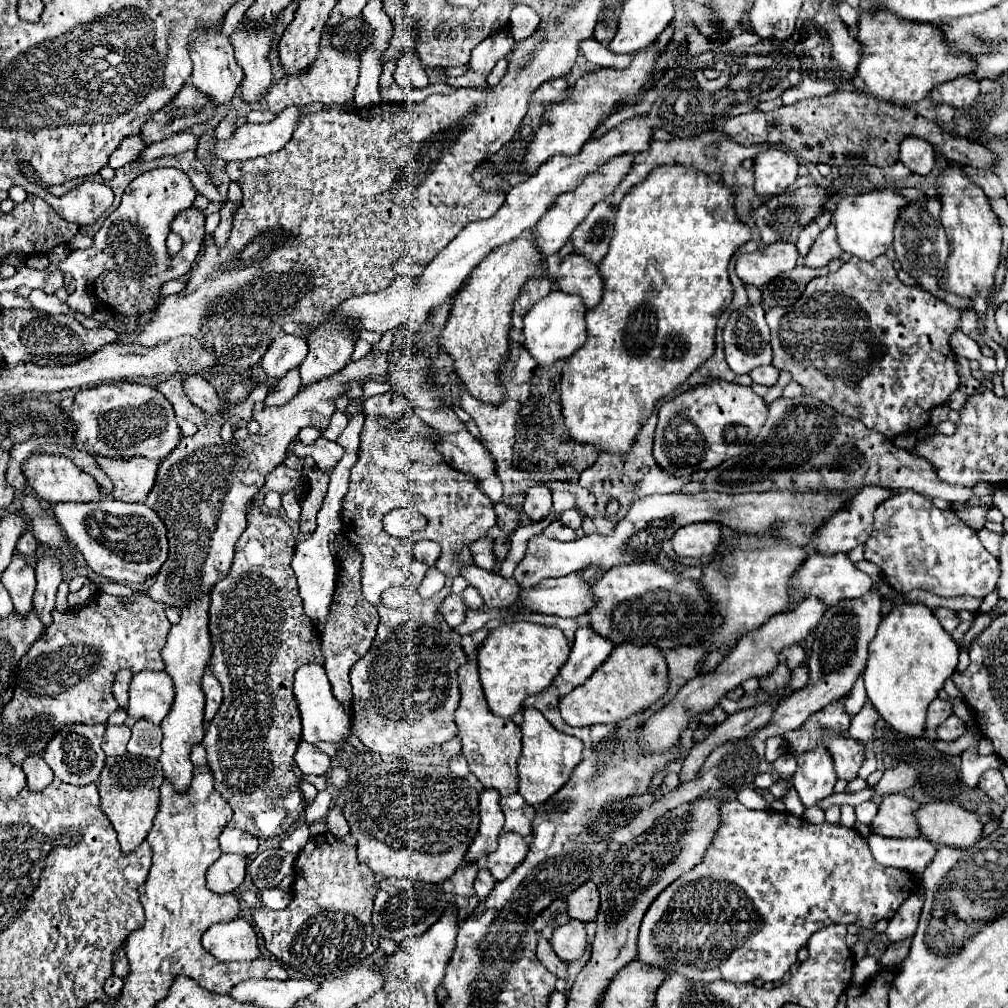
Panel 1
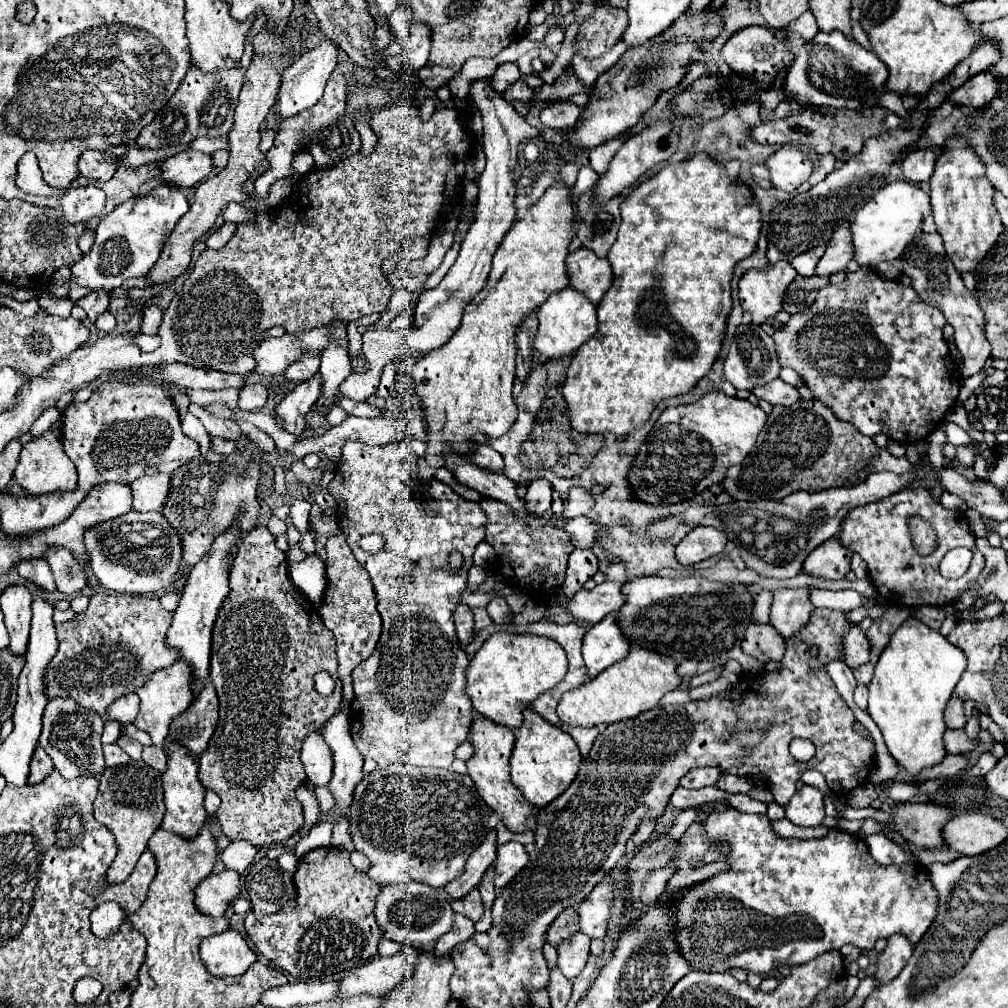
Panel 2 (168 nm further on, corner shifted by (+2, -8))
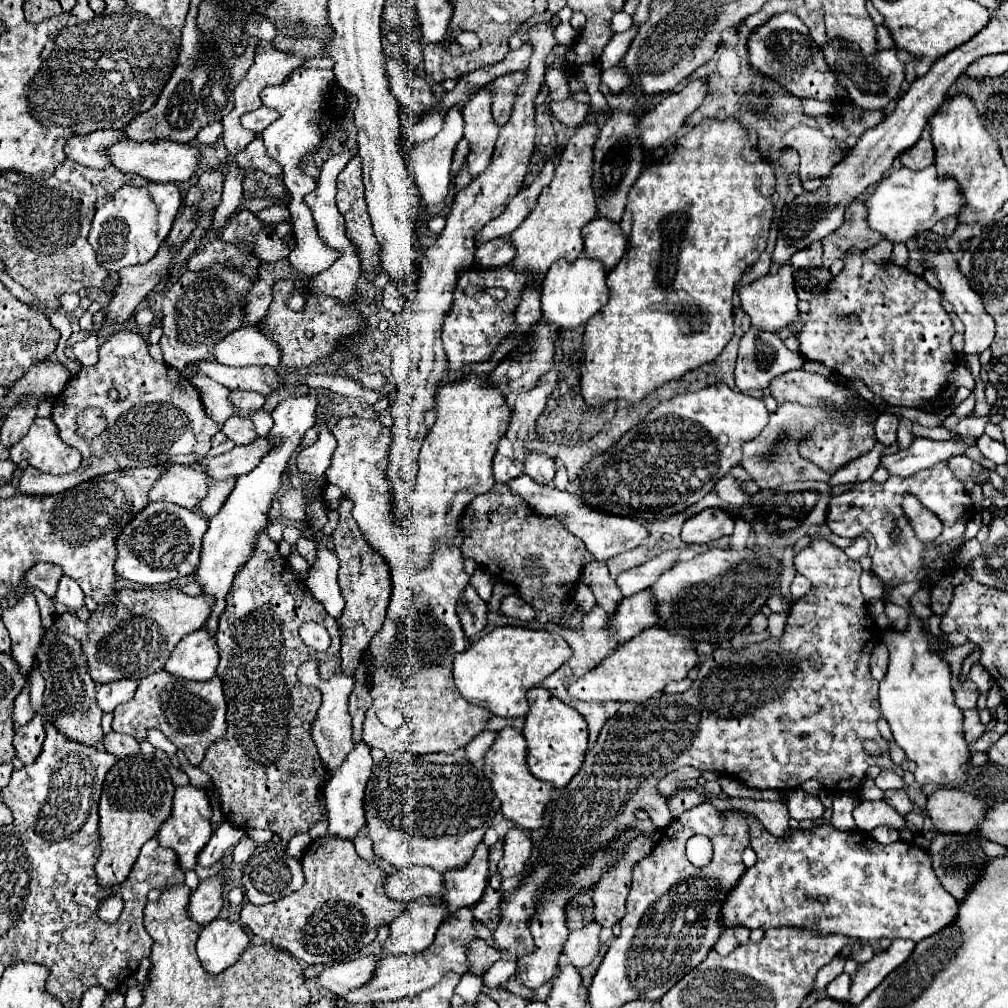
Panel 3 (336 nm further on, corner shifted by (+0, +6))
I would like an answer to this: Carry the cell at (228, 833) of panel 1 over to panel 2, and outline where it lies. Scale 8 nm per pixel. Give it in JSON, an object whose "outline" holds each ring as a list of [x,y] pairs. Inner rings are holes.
{"outline":[[[233,841],[225,851],[223,851],[223,863],[227,869],[233,869],[237,873],[243,873],[251,863],[257,853],[257,847],[253,847],[247,841]]]}

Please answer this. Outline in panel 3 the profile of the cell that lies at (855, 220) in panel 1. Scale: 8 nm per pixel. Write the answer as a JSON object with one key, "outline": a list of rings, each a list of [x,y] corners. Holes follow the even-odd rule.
{"outline":[[[931,165],[923,171],[901,167],[881,179],[877,189],[867,199],[867,223],[873,231],[881,233],[891,243],[905,243],[907,239],[929,231],[939,219],[955,215],[965,205],[965,199],[957,191],[953,179],[937,179],[937,171]]]}

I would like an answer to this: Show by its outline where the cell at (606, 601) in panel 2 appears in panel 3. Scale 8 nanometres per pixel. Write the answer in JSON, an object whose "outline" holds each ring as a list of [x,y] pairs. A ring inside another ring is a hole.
{"outline":[[[667,551],[667,553],[653,557],[651,561],[643,563],[643,565],[639,565],[639,567],[623,571],[615,581],[619,591],[623,593],[623,597],[629,597],[629,595],[653,585],[653,581],[657,581],[657,575],[661,575],[661,571],[669,569],[669,565],[675,565],[677,555],[679,555],[679,551]]]}

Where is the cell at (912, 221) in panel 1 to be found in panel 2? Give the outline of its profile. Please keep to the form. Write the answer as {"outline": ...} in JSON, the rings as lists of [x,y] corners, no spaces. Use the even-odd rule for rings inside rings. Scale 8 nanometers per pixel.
{"outline":[[[919,233],[913,243],[907,247],[907,251],[901,255],[903,261],[903,273],[911,277],[913,289],[919,293],[919,297],[929,303],[931,307],[937,307],[943,311],[949,325],[955,329],[955,345],[963,357],[961,375],[964,379],[979,373],[985,365],[985,361],[991,357],[991,345],[985,337],[985,321],[983,311],[977,305],[977,299],[973,293],[963,285],[963,279],[951,259],[947,259],[943,239],[937,233]]]}

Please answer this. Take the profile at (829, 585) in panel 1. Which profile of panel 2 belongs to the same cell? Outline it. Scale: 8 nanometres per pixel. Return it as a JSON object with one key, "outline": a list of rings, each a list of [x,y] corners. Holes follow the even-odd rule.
{"outline":[[[777,589],[773,593],[773,605],[769,623],[779,631],[781,637],[791,637],[809,621],[815,609],[809,601],[811,589]]]}

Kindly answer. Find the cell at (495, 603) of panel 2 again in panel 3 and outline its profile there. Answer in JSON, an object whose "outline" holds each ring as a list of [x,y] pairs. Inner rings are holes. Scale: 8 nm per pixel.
{"outline":[[[517,595],[503,597],[501,613],[507,615],[507,617],[513,617],[513,619],[521,619],[521,621],[535,619],[535,609],[529,603],[525,603],[521,597],[517,597]]]}

